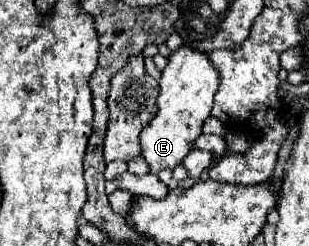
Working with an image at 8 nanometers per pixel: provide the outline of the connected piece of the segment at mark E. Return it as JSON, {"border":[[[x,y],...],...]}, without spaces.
{"border":[[[179,47],[169,55],[169,65],[159,79],[157,115],[147,127],[141,129],[141,157],[147,161],[153,175],[163,169],[175,169],[193,151],[193,141],[201,135],[203,121],[213,107],[213,95],[219,85],[219,75],[213,69],[209,57],[191,47]]]}

